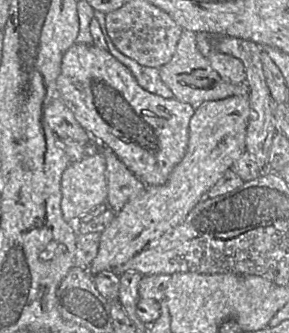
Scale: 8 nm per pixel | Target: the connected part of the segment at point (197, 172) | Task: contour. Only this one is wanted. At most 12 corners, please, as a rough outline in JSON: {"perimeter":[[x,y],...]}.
{"perimeter":[[246,94],[195,105],[182,160],[100,233],[115,270],[183,222],[245,151]]}

